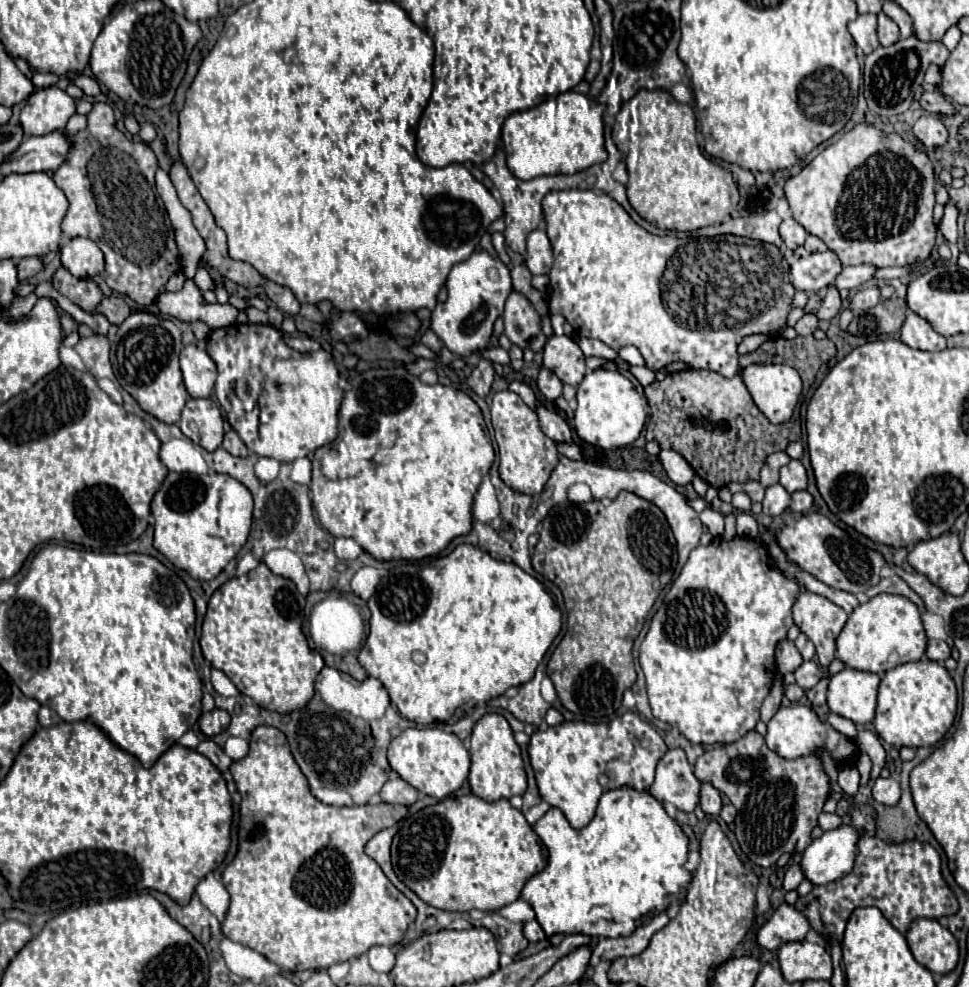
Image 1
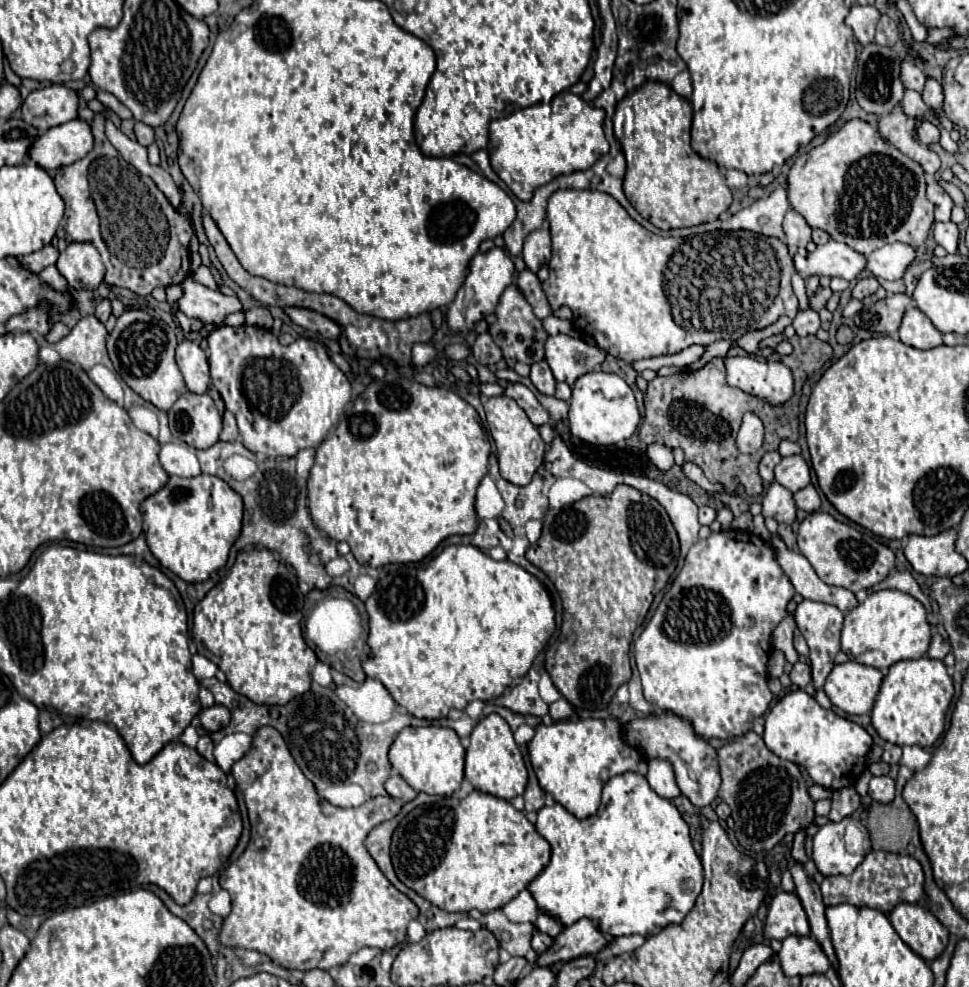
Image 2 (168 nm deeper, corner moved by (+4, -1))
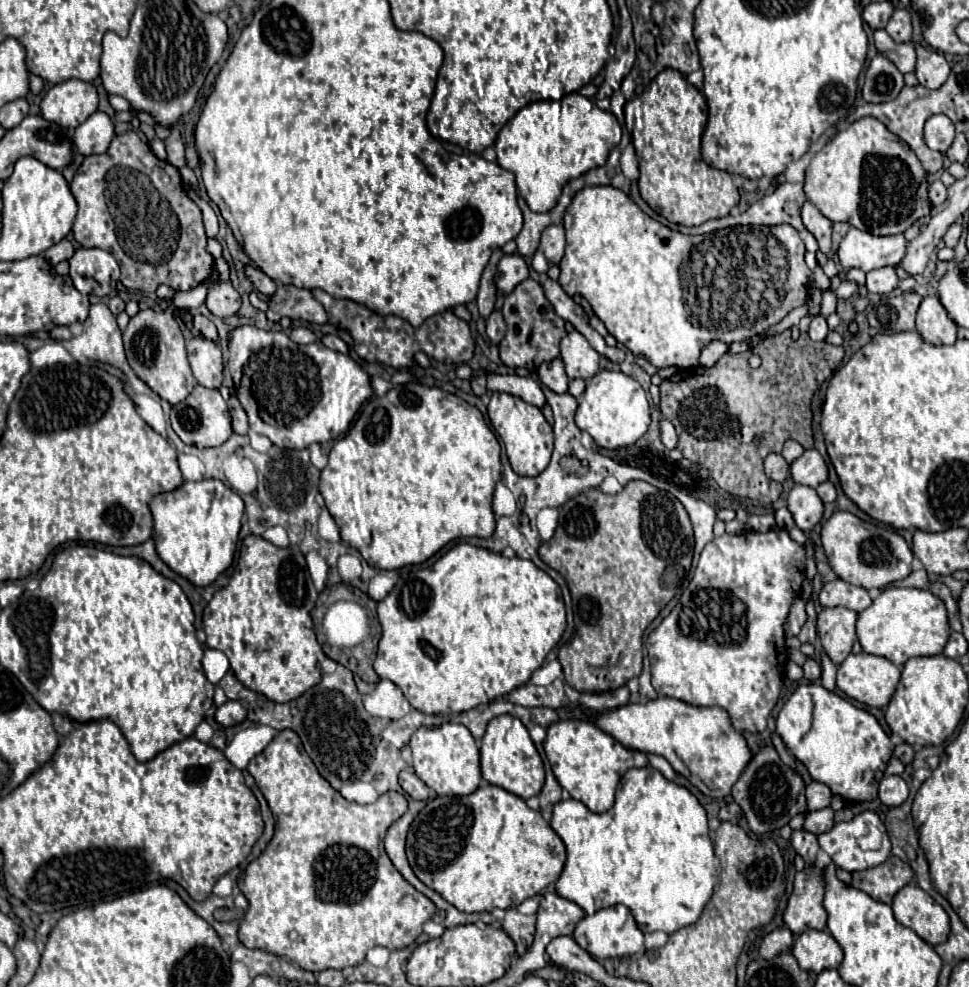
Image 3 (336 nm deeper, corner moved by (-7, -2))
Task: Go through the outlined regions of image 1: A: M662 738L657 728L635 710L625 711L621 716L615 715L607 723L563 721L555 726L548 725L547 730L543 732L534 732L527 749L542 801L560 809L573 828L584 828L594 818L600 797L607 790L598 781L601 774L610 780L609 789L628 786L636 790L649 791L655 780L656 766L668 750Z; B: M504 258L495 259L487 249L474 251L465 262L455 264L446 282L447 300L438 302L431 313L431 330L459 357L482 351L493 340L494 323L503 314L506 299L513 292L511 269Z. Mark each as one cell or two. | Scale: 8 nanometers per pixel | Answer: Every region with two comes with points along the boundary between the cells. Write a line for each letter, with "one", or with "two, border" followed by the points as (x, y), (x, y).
A: one
B: one

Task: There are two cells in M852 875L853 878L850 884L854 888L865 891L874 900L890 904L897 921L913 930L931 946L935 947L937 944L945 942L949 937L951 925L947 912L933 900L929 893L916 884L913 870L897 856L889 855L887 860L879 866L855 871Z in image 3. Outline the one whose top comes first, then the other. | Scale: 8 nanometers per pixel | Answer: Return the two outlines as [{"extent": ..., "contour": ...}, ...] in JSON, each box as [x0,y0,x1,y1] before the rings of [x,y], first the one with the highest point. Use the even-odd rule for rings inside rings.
[{"extent":[851,855,914,904],"contour":[[[889,855],[885,862],[874,868],[852,873],[851,885],[865,891],[871,898],[890,904],[893,896],[903,886],[914,881],[914,872],[909,865],[897,856]]]},{"extent":[891,881,951,947],"contour":[[[916,881],[909,882],[893,896],[891,909],[899,923],[933,947],[949,937],[951,925],[947,912]]]}]

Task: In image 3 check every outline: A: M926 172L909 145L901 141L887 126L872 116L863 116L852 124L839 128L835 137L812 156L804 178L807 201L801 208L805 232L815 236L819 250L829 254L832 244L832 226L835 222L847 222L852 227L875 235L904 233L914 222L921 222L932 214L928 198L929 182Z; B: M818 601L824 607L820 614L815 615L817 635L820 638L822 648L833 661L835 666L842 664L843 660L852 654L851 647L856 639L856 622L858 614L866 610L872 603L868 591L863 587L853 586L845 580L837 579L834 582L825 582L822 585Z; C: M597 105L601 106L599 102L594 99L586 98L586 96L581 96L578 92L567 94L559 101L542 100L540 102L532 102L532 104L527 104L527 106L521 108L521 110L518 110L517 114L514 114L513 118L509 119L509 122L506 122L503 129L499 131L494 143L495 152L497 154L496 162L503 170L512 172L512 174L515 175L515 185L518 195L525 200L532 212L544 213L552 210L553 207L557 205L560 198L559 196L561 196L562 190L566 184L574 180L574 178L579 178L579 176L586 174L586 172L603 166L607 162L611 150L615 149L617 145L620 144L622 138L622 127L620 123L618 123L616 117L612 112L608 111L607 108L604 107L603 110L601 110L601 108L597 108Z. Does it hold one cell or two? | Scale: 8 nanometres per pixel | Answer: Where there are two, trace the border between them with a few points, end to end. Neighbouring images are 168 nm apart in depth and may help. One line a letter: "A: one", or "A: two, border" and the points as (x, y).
A: two, border (807, 201), (812, 202), (834, 222)
B: two, border (824, 607), (844, 606), (852, 609), (857, 615)
C: one

